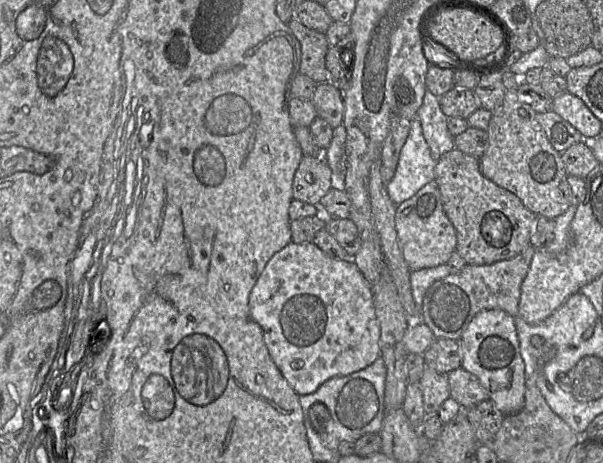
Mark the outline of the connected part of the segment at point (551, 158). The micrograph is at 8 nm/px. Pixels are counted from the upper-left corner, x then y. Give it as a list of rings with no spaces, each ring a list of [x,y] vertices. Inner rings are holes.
[[[507,90],[500,107],[492,112],[492,117],[486,130],[489,145],[479,158],[481,173],[499,187],[515,194],[524,206],[537,216],[555,219],[562,215],[571,205],[571,188],[567,181],[561,154],[557,152],[548,140],[545,131],[537,121],[537,113],[522,100],[516,90]]]

